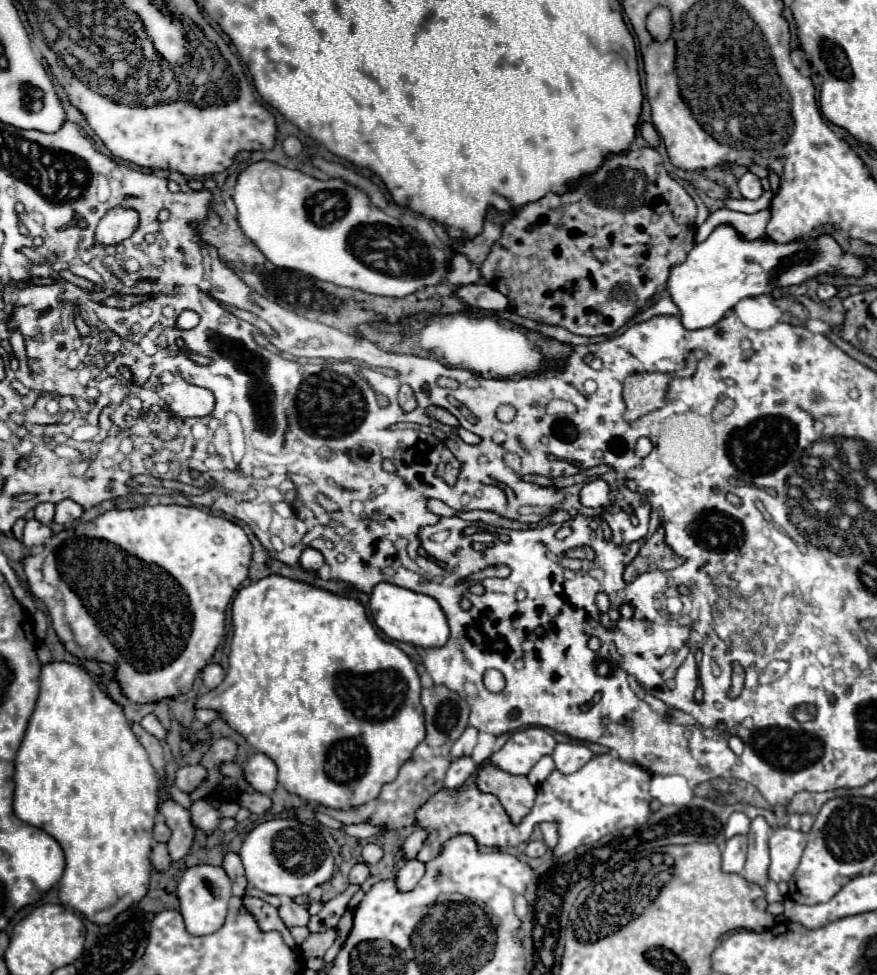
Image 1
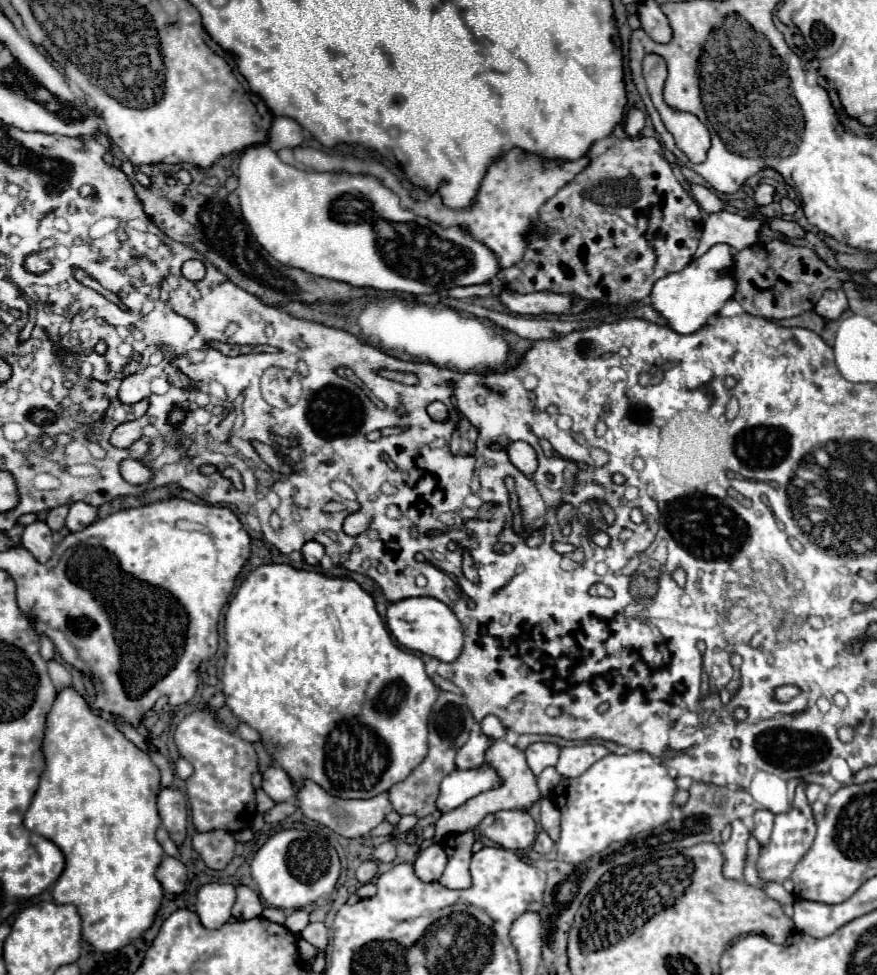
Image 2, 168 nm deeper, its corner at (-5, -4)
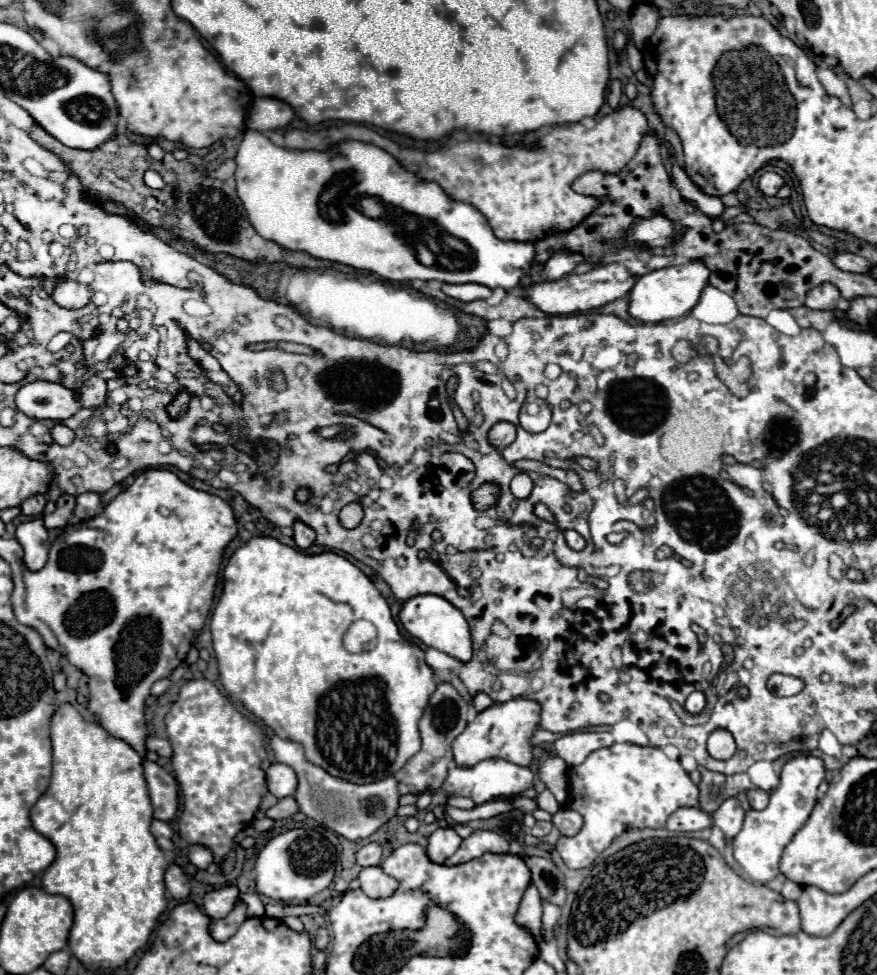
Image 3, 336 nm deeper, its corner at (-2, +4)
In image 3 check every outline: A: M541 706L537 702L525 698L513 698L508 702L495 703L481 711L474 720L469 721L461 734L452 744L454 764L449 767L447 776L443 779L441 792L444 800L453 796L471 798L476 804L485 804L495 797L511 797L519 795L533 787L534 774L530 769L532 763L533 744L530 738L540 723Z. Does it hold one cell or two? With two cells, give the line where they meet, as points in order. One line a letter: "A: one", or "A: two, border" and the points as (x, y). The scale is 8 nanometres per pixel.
A: two, border (454, 764), (468, 766), (489, 757), (499, 757), (529, 767)

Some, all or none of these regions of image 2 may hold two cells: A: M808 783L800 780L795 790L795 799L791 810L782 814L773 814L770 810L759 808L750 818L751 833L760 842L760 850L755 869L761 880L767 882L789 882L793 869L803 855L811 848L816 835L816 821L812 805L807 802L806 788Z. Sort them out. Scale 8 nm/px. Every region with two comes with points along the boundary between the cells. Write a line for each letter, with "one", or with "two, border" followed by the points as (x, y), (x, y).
A: two, border (775, 814), (767, 841), (761, 844)

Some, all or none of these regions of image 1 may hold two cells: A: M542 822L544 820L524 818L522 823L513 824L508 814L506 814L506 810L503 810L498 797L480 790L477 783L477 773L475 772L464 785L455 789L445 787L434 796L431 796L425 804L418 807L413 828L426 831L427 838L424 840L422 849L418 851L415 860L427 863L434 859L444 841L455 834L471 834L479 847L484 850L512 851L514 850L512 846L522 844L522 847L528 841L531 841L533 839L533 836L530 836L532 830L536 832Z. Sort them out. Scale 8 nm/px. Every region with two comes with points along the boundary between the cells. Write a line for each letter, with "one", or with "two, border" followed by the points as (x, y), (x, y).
A: one

